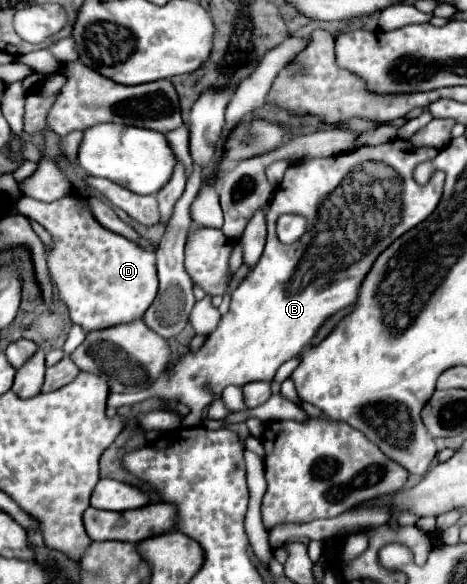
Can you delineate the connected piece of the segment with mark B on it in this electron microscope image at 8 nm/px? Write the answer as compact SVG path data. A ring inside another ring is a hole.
M390 140L378 146L360 146L354 152L344 152L342 156L330 156L326 160L306 160L302 164L290 166L284 174L280 188L274 192L272 204L268 208L268 240L266 250L262 252L258 264L250 270L250 274L236 286L230 288L230 254L232 244L224 236L222 230L216 228L196 228L186 242L186 272L190 278L200 284L206 294L210 296L224 296L230 294L230 312L222 316L218 328L208 336L204 346L196 352L186 354L176 366L166 370L160 380L150 386L146 392L136 394L110 394L108 406L120 408L130 406L134 402L142 402L150 396L160 400L178 400L190 406L190 413L184 417L184 426L196 427L202 422L202 410L222 394L222 388L234 384L242 386L250 380L272 380L276 370L288 362L290 358L298 356L306 344L314 338L318 328L336 314L338 310L354 304L358 300L360 286L368 276L376 258L404 232L412 230L416 224L424 222L440 202L442 186L444 186L444 172L434 172L432 180L426 186L414 182L412 172L414 168L424 162L432 160L438 154L436 148L422 146L410 148L408 140ZM282 214L300 214L308 220L308 232L294 244L282 244L276 236L276 220Z

